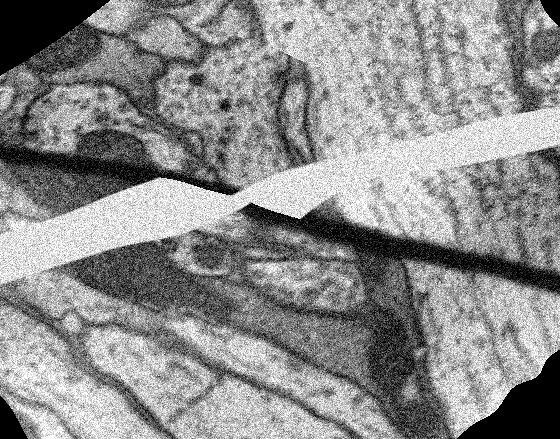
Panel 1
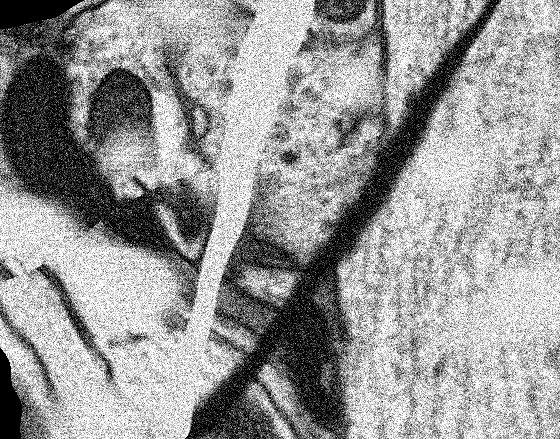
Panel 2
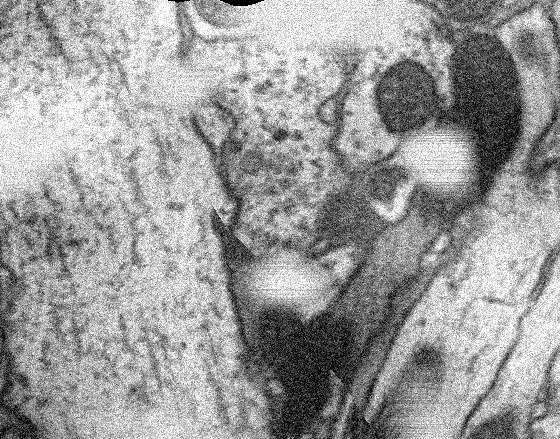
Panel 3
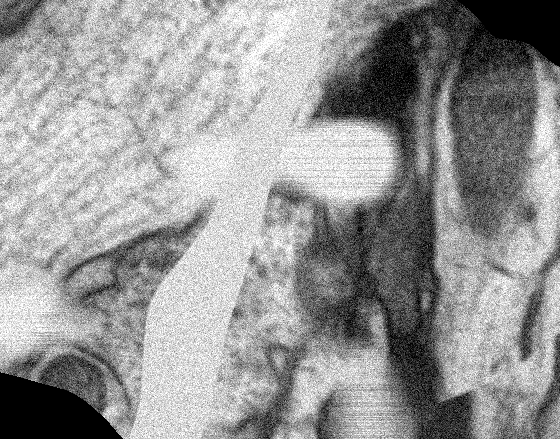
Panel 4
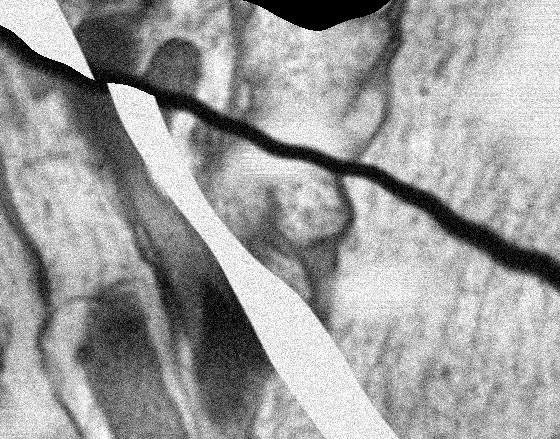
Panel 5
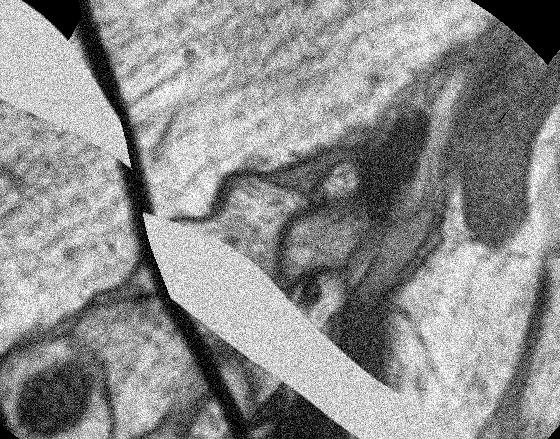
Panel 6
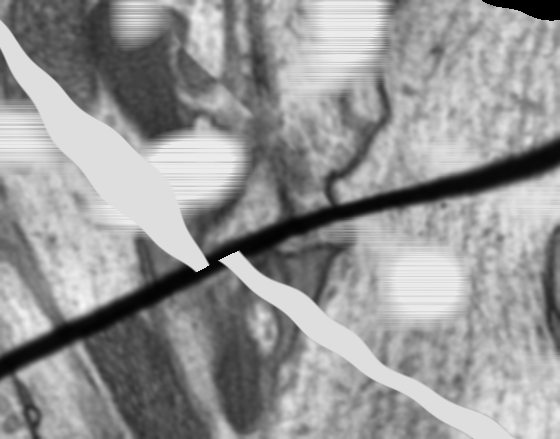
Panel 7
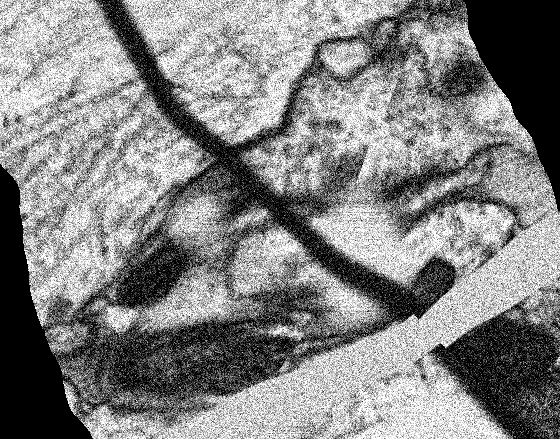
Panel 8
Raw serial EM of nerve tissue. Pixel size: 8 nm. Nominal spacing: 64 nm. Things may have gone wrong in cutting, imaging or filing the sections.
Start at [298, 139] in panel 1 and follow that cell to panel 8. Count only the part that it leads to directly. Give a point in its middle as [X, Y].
[343, 59]

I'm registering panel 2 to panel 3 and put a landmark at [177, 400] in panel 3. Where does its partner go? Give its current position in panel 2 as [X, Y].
[411, 361]

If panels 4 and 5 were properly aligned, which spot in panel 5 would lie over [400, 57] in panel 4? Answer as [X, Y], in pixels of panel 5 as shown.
[232, 428]

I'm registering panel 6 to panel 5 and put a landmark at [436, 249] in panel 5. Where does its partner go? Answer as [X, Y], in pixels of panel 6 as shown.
[227, 75]

